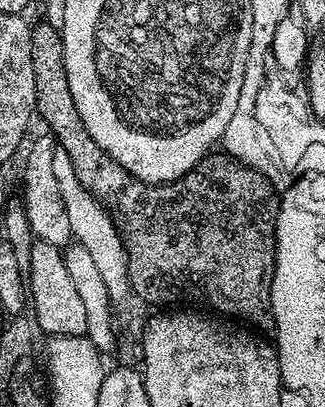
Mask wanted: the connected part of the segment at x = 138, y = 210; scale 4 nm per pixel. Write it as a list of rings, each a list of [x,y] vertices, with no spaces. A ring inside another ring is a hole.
[[[46,22],[36,23],[31,29],[31,49],[38,119],[47,123],[46,131],[54,136],[56,145],[69,154],[69,162],[73,162],[73,170],[77,170],[81,186],[85,186],[89,194],[100,200],[114,216],[127,248],[132,293],[136,297],[139,295],[147,304],[159,304],[155,306],[183,306],[183,296],[187,296],[187,306],[203,300],[205,309],[224,318],[242,322],[255,330],[274,329],[275,315],[267,305],[267,284],[273,284],[275,273],[275,227],[280,197],[273,190],[271,181],[232,156],[209,154],[180,180],[169,184],[147,184],[129,174],[121,162],[114,160],[108,152],[101,150],[101,146],[97,146],[97,142],[93,142],[93,138],[89,138],[89,130],[85,130],[85,122],[81,122],[81,114],[77,114],[73,94],[69,94],[62,31]]]

